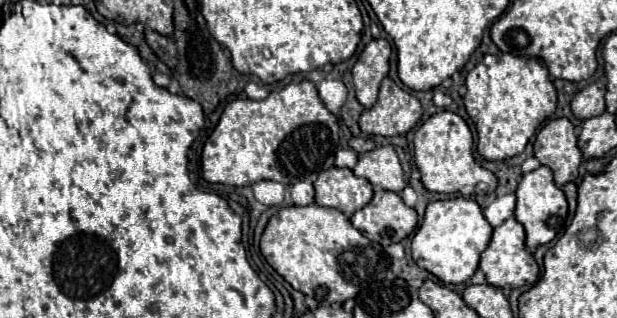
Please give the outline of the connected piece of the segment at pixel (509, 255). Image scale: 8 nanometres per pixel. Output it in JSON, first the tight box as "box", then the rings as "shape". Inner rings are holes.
{"box":[479,219,539,289],"shape":[[[507,219],[503,225],[495,227],[491,243],[481,255],[479,267],[485,273],[487,281],[491,285],[495,285],[495,287],[517,289],[517,287],[529,287],[529,285],[533,285],[537,281],[539,265],[533,259],[531,251],[525,247],[525,229],[517,219]]]}

